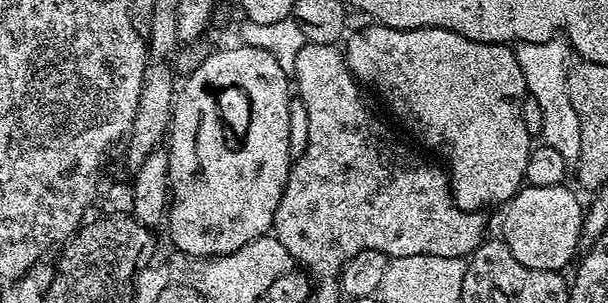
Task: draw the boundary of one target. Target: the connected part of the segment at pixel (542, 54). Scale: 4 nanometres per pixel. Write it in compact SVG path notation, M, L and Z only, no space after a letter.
M554 38L543 42L517 44L515 48L519 70L525 79L525 90L542 112L540 139L551 150L563 154L566 165L576 165L581 153L581 131L579 130L579 116L571 106L571 98L567 94L567 63L565 59L571 55L571 48L564 39Z

